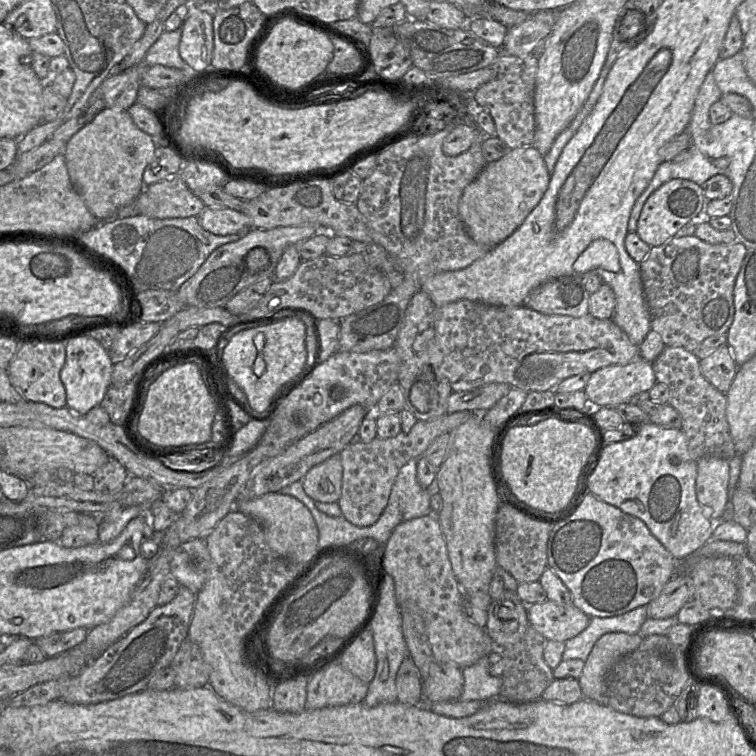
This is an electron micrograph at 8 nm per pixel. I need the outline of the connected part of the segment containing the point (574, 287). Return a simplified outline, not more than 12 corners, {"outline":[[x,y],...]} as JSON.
{"outline":[[583,274],[553,278],[525,305],[544,315],[589,314]]}

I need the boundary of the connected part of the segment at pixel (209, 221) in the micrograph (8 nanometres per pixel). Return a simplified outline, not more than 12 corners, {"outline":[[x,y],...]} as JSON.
{"outline":[[205,207],[197,217],[219,236],[254,229],[244,213]]}

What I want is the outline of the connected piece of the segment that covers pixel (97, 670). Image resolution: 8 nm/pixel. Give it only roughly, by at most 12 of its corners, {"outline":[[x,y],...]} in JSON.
{"outline":[[180,585],[76,674],[60,699],[90,705],[145,690],[188,637]]}

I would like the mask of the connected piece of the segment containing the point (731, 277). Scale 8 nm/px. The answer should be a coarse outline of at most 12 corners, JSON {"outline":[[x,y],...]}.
{"outline":[[695,235],[639,263],[651,329],[694,352],[728,332],[747,252]]}

